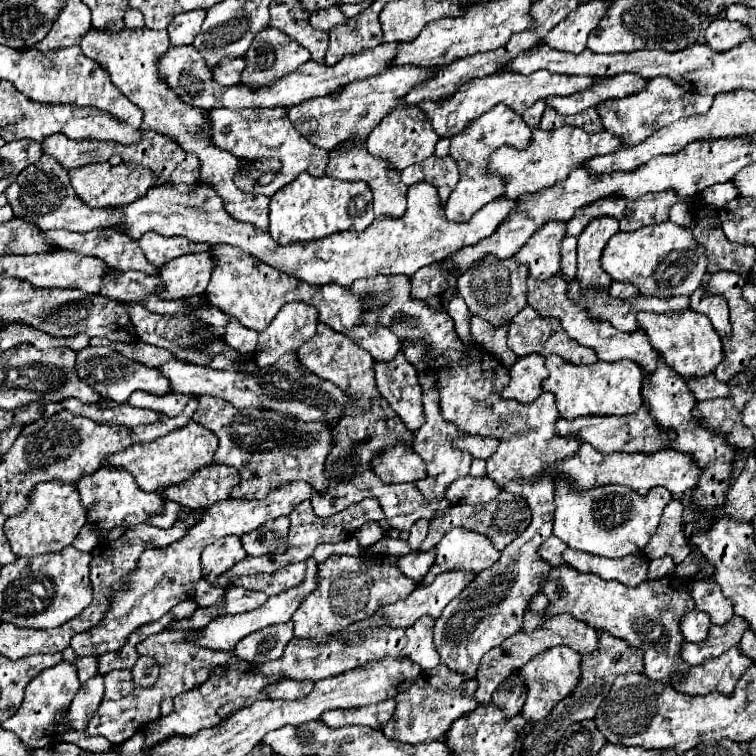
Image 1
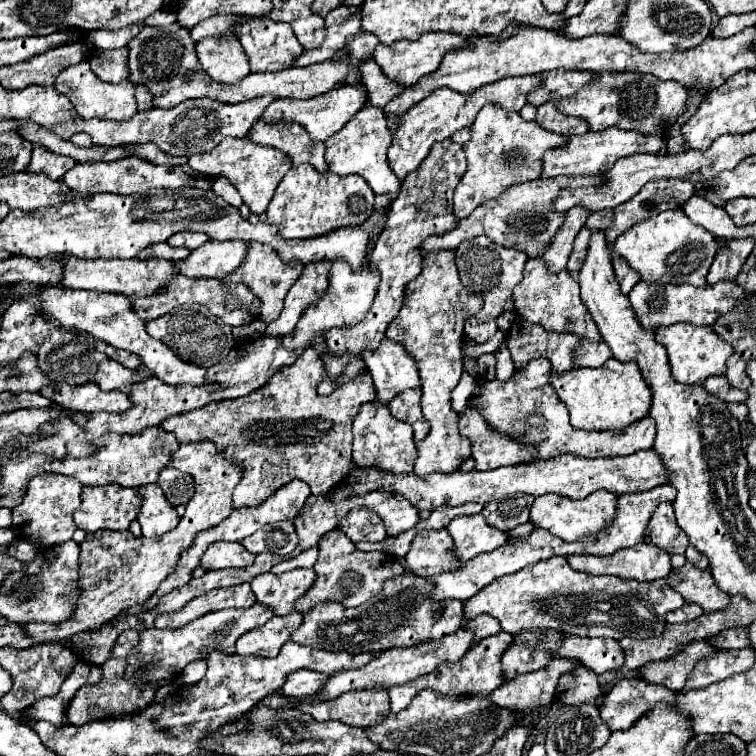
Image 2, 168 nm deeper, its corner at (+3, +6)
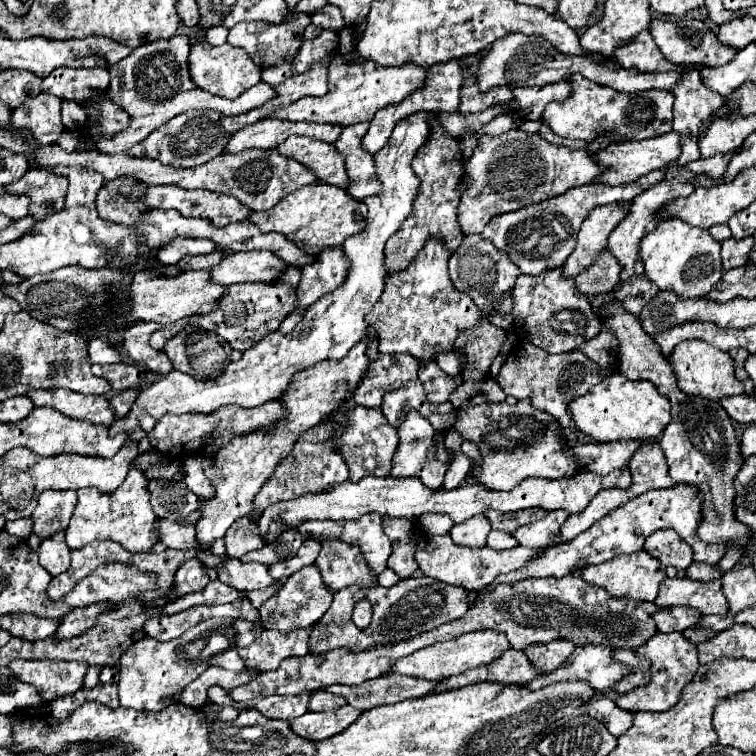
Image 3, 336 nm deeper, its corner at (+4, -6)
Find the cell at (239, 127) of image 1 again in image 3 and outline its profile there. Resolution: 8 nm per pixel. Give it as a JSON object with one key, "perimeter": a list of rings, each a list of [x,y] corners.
{"perimeter":[[[290,136],[284,144],[276,148],[280,154],[302,162],[306,168],[316,172],[316,176],[342,190],[348,188],[350,180],[344,166],[344,156],[336,148],[322,140],[312,140],[308,136]]]}

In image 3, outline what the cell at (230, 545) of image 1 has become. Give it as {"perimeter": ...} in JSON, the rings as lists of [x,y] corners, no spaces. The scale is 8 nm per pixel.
{"perimeter":[[[228,558],[218,570],[218,580],[240,590],[240,592],[250,592],[250,590],[260,590],[260,588],[268,588],[274,586],[276,580],[270,576],[268,566],[258,564],[258,562],[250,562],[244,564],[236,558]]]}

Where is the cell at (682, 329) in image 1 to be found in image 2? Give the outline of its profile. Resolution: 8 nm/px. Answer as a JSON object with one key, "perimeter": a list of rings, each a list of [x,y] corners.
{"perimeter":[[[671,324],[655,330],[655,340],[667,348],[671,374],[677,382],[699,384],[709,376],[721,376],[725,372],[725,360],[731,356],[733,348],[729,342],[721,340],[711,326],[693,326],[693,324]]]}

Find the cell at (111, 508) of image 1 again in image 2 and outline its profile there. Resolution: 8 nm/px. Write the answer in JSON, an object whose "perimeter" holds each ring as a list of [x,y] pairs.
{"perimeter":[[[145,484],[135,488],[141,496],[141,508],[137,514],[137,522],[143,528],[143,534],[147,538],[161,536],[177,526],[177,512],[175,508],[165,500],[165,494],[157,484]]]}

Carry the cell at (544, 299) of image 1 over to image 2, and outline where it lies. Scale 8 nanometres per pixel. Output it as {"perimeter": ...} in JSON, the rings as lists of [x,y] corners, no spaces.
{"perimeter":[[[527,260],[523,270],[523,280],[513,290],[513,300],[519,316],[523,316],[529,322],[541,324],[545,330],[571,332],[589,342],[601,342],[601,334],[597,332],[593,318],[589,316],[589,312],[585,312],[585,306],[581,304],[577,280],[567,270],[549,274],[545,272],[545,264],[541,264],[541,260]]]}

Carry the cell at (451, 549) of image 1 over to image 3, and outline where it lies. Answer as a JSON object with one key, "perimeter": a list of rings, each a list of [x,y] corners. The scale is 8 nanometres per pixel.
{"perimeter":[[[484,514],[468,518],[460,524],[454,524],[450,536],[454,540],[454,544],[458,546],[472,546],[472,548],[480,548],[486,544],[486,536],[490,532],[490,522]]]}

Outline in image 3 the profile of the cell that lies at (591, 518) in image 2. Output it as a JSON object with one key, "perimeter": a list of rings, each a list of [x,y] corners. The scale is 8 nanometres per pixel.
{"perimeter":[[[552,510],[546,518],[530,522],[526,526],[520,526],[512,532],[512,536],[518,540],[520,546],[536,548],[542,544],[550,544],[556,538],[556,532],[560,532],[560,526],[566,522],[568,512],[564,510]]]}

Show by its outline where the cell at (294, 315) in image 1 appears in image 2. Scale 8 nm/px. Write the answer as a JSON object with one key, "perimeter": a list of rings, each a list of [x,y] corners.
{"perimeter":[[[307,264],[285,298],[281,316],[267,326],[267,336],[285,336],[293,332],[305,308],[315,304],[328,288],[331,264]]]}

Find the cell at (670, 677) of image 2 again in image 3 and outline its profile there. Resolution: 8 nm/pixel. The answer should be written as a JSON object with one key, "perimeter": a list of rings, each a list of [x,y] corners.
{"perimeter":[[[656,632],[636,652],[638,652],[638,656],[644,656],[652,662],[652,682],[646,684],[644,688],[636,688],[628,694],[620,694],[616,704],[628,712],[664,712],[664,710],[672,708],[676,704],[676,700],[680,698],[682,688],[694,678],[694,674],[698,670],[698,658],[694,652],[694,644],[684,640],[684,636],[680,632],[674,632],[674,634]]]}

